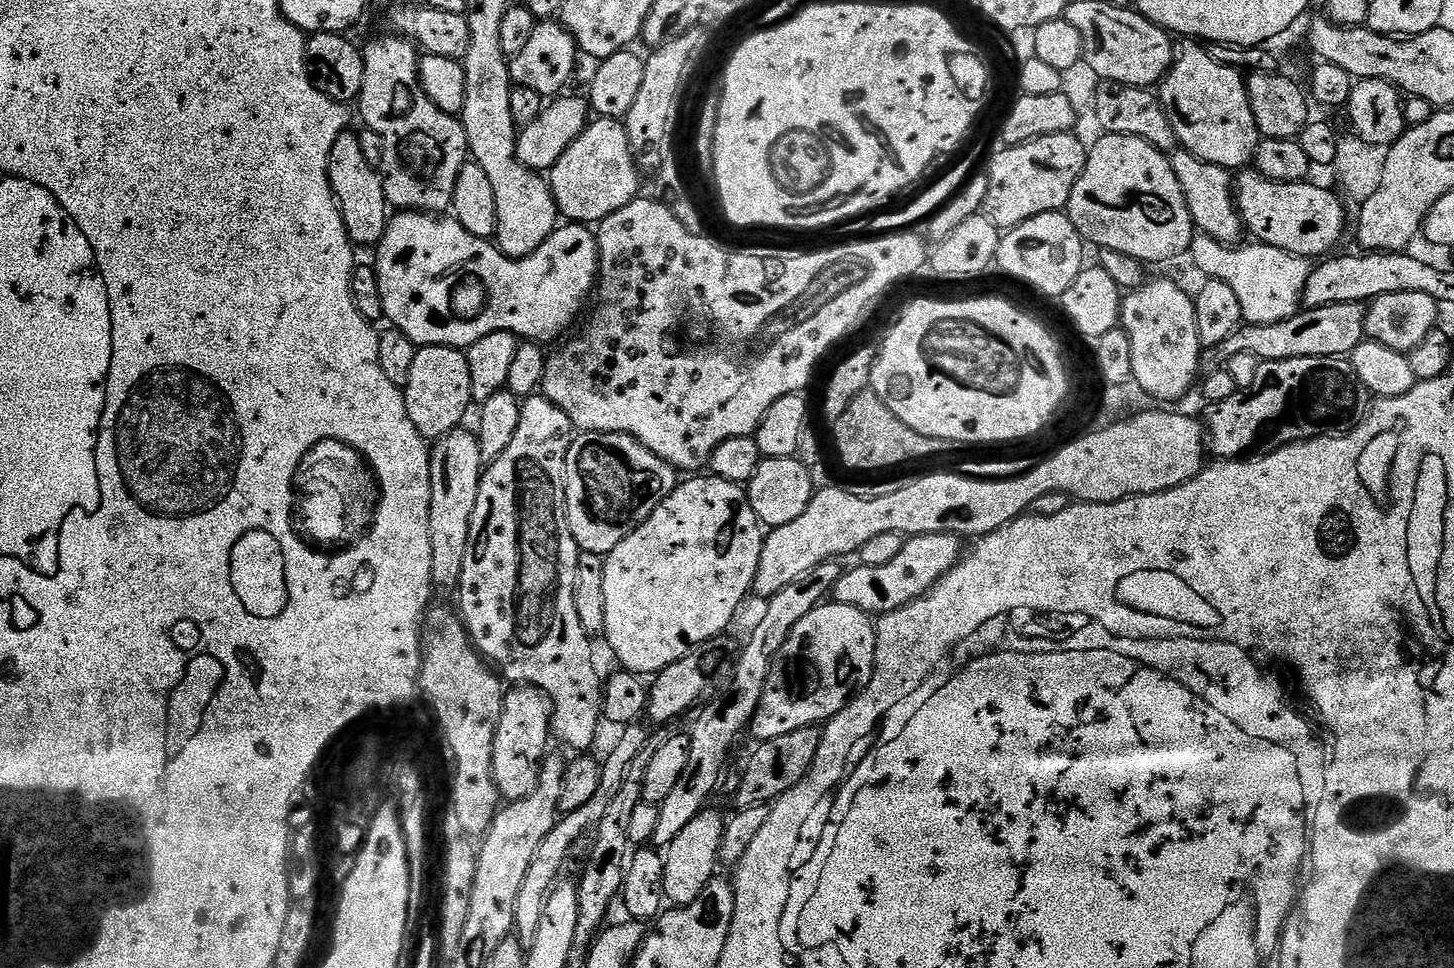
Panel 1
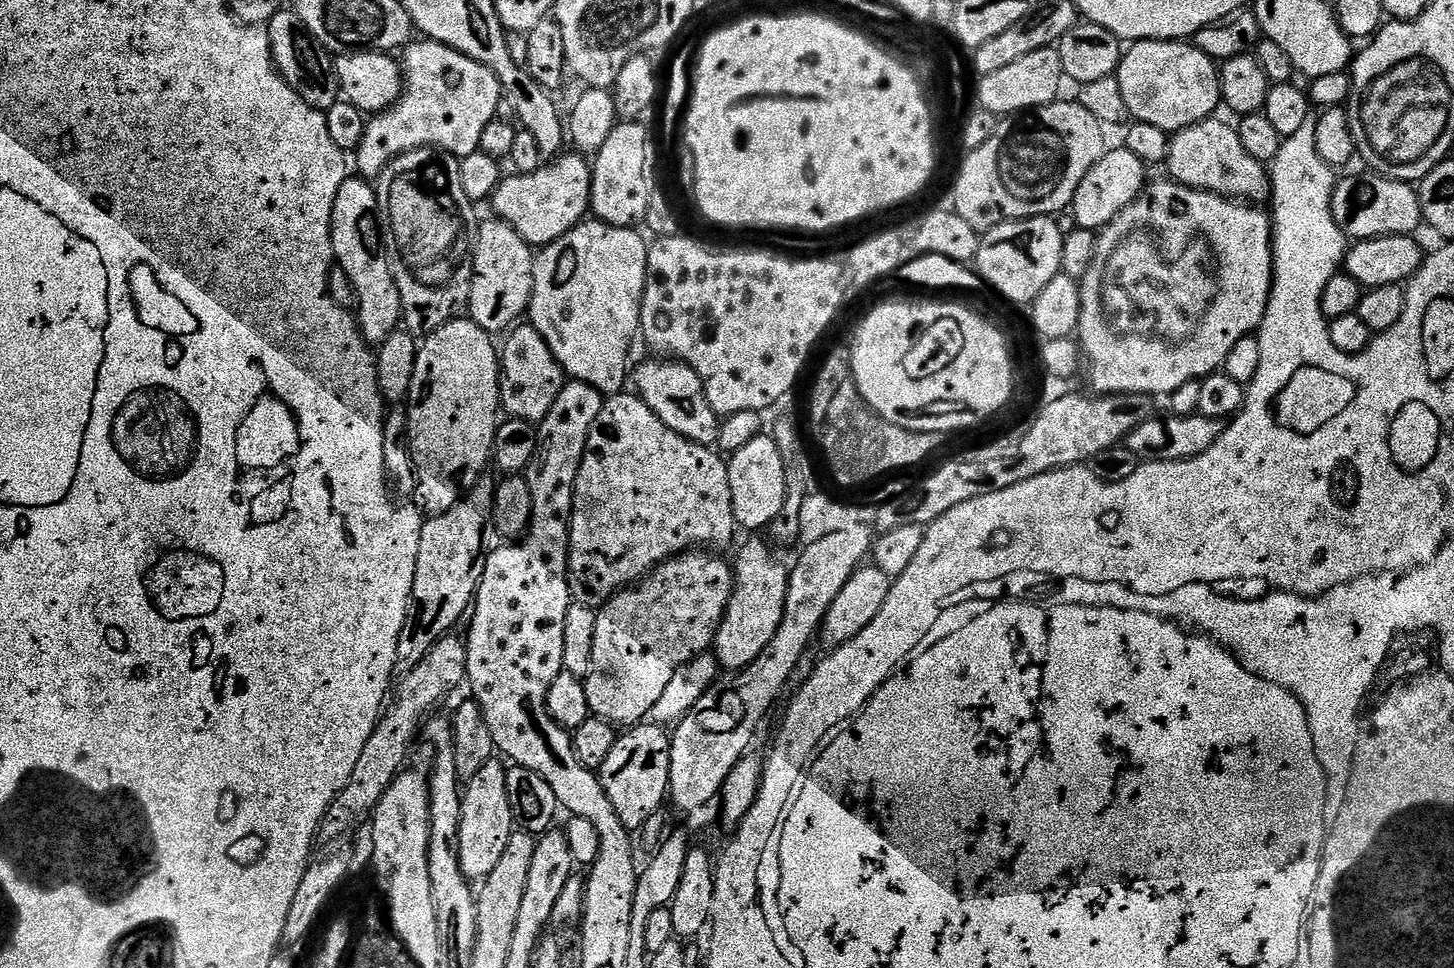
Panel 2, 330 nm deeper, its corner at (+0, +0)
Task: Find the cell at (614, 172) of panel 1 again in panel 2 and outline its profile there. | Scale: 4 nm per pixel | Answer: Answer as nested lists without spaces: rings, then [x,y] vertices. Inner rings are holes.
[[[562,154],[553,162],[545,163],[537,172],[512,174],[512,177],[501,179],[492,195],[490,207],[499,219],[506,221],[529,246],[545,246],[552,244],[560,236],[564,236],[573,227],[589,215],[592,203],[592,164],[580,154]]]

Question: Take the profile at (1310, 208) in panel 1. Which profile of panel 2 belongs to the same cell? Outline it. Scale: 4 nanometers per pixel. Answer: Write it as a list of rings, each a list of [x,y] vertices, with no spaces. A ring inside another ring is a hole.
[[[1216,119],[1203,120],[1171,137],[1166,161],[1167,175],[1177,184],[1227,196],[1229,200],[1267,201],[1272,191],[1269,169],[1246,154],[1246,146],[1242,146],[1239,131],[1233,125],[1231,128],[1226,121]]]

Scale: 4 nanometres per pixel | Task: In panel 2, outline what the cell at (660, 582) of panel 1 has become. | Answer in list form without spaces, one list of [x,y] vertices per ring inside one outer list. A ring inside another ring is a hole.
[[[689,550],[657,564],[639,586],[616,593],[596,613],[594,626],[594,662],[592,673],[584,680],[589,713],[613,726],[635,726],[647,721],[654,702],[662,698],[666,685],[682,666],[703,656],[713,647],[716,631],[728,609],[734,587],[731,563],[711,556],[708,550]]]

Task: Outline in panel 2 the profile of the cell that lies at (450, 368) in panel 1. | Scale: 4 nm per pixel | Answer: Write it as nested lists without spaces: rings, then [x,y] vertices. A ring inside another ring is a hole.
[[[457,318],[423,337],[419,345],[406,407],[416,470],[414,500],[425,513],[441,514],[454,507],[493,459],[502,409],[500,356],[498,344],[492,340],[493,333],[482,330],[470,318]]]

